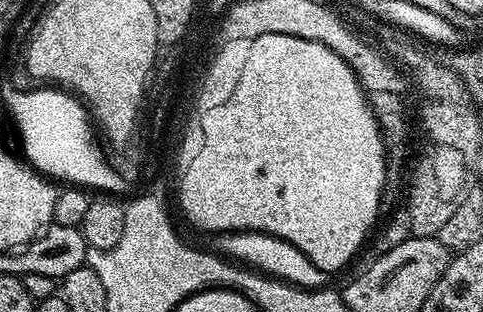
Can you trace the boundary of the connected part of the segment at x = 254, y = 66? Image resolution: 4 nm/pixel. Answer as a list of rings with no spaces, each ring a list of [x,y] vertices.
[[[282,34],[253,44],[253,56],[249,56],[249,68],[245,68],[245,76],[241,76],[241,88],[237,88],[237,96],[233,96],[233,100],[229,100],[225,108],[217,108],[217,112],[209,116],[209,124],[205,124],[205,136],[209,136],[209,140],[205,140],[205,152],[201,152],[201,156],[197,156],[197,164],[189,168],[189,176],[185,176],[185,196],[179,201],[179,207],[185,211],[186,218],[190,220],[188,223],[194,229],[205,234],[265,232],[298,247],[315,266],[328,274],[347,267],[352,262],[353,255],[360,250],[361,243],[364,245],[370,239],[374,231],[373,223],[377,220],[377,211],[381,208],[381,191],[385,188],[385,179],[387,180],[381,128],[356,74],[343,58],[339,58],[339,54],[335,54],[327,46],[307,38],[291,38]]]

